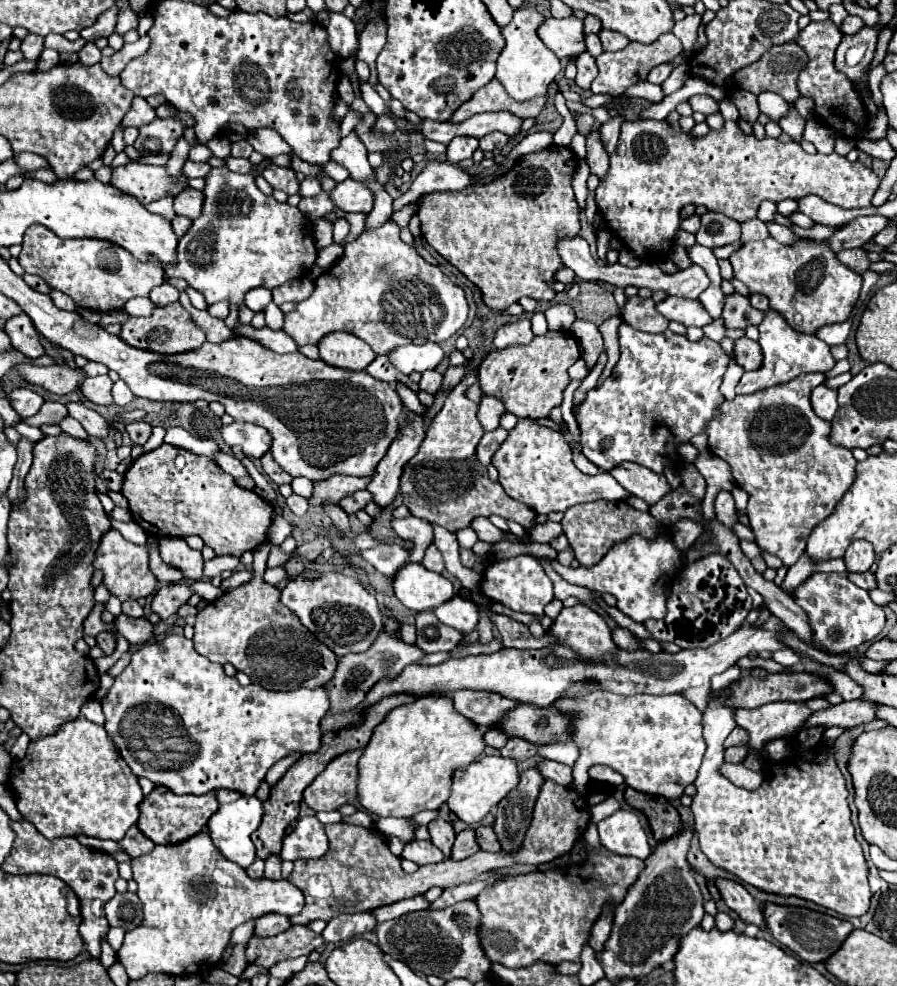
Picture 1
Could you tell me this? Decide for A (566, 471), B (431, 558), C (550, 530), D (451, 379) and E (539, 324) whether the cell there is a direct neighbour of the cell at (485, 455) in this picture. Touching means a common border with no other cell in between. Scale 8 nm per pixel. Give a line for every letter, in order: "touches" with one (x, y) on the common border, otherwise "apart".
A: touches (499, 447)
B: apart
C: apart
D: apart
E: apart

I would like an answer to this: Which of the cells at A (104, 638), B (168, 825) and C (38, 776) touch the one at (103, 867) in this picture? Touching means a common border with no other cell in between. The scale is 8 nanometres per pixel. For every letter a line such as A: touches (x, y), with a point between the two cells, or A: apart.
A: apart
B: apart
C: touches (43, 835)

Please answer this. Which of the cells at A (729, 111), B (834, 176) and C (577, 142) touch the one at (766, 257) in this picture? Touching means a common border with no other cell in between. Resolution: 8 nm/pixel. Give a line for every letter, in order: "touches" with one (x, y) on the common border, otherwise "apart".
A: apart
B: apart
C: apart

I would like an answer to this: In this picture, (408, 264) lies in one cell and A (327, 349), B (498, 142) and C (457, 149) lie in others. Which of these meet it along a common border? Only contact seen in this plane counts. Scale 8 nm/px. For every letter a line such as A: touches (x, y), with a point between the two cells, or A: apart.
A: touches (350, 334)
B: apart
C: apart

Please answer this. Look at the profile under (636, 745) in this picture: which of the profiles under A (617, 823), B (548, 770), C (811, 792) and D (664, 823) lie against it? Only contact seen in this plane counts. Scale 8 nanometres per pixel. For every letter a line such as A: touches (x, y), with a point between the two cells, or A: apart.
A: apart
B: touches (572, 776)
C: touches (705, 749)
D: touches (648, 793)

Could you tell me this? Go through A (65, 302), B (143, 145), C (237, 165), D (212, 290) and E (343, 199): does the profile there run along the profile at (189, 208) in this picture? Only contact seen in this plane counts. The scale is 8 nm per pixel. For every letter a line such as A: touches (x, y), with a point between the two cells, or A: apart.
A: apart
B: apart
C: apart
D: touches (201, 206)
E: apart

